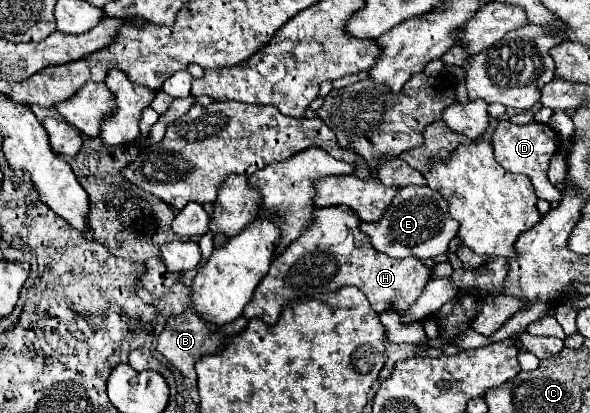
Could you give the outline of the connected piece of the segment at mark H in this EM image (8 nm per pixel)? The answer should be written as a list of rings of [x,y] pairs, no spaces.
[[[347,206],[317,208],[313,226],[275,258],[269,274],[261,280],[251,302],[245,306],[243,316],[247,320],[263,318],[271,324],[279,318],[279,312],[287,300],[313,298],[341,286],[357,286],[377,314],[389,308],[395,312],[405,312],[423,292],[431,270],[417,258],[397,260],[375,252],[369,238],[359,230],[359,224],[359,216]]]

